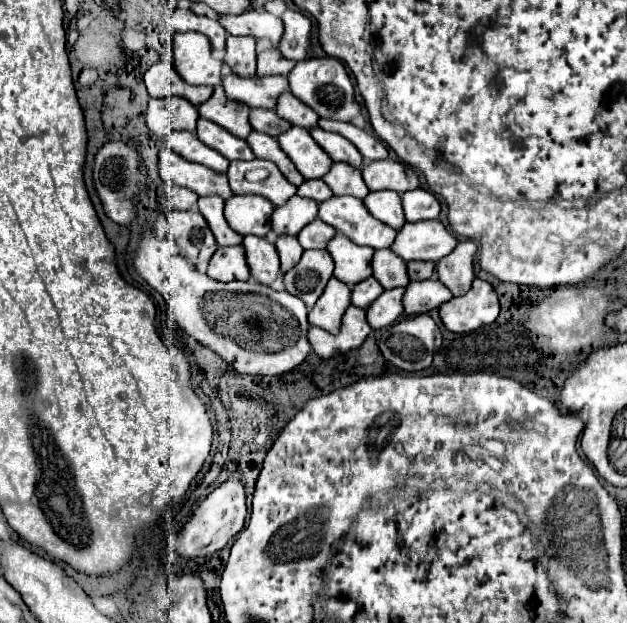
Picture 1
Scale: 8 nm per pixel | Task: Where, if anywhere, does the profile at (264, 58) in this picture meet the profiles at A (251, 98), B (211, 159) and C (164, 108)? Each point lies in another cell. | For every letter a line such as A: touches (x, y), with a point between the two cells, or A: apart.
A: touches (271, 74)
B: apart
C: apart

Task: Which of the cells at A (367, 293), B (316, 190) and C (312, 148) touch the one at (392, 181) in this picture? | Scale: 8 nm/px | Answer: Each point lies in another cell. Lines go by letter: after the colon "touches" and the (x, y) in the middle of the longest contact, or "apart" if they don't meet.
A: apart
B: apart
C: apart

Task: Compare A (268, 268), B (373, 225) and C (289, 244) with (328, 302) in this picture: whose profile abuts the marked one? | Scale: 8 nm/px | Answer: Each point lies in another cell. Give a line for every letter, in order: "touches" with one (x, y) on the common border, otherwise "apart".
A: apart
B: apart
C: apart

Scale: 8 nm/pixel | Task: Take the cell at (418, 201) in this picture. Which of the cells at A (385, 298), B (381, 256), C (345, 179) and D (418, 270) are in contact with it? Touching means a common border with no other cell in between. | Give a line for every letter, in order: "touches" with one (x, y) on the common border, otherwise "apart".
A: apart
B: apart
C: apart
D: apart

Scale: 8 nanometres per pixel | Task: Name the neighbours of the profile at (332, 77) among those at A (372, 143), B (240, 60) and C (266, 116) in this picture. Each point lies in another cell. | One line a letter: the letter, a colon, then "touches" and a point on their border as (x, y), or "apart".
A: touches (336, 119)
B: apart
C: apart

